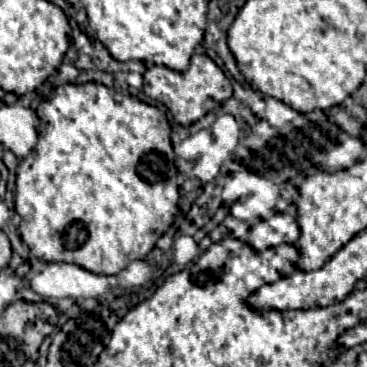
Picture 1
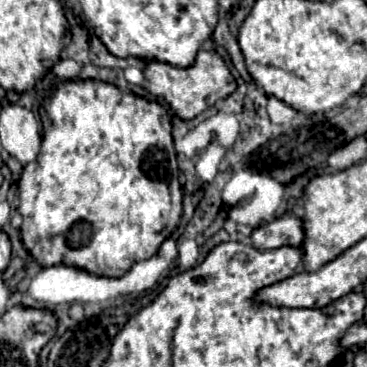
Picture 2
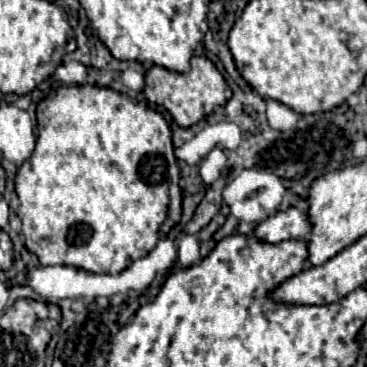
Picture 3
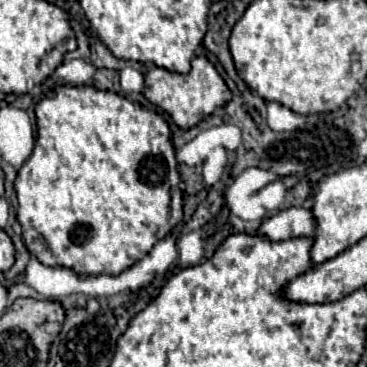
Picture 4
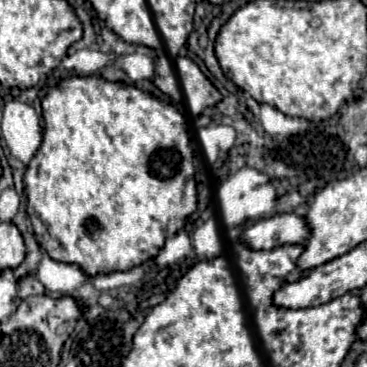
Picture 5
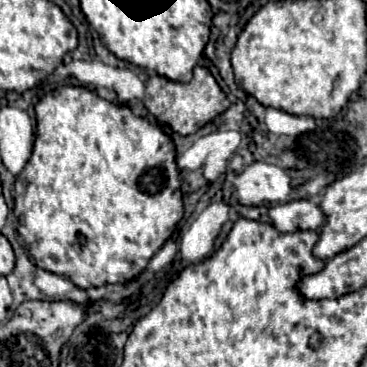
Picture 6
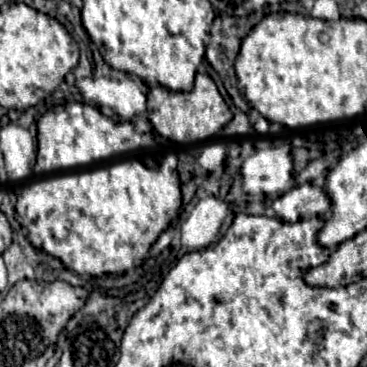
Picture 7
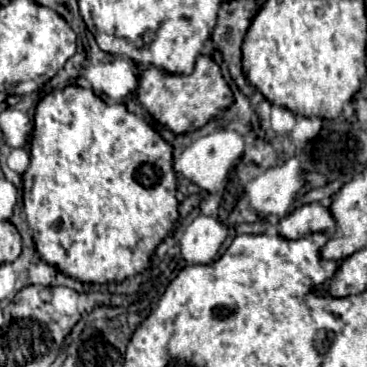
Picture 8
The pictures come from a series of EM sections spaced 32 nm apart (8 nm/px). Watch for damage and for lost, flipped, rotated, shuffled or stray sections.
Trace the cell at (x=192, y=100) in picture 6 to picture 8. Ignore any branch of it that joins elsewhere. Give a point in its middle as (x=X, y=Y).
(x=188, y=102)

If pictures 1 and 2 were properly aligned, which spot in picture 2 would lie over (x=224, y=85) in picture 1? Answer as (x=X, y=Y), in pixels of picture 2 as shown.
(x=229, y=80)

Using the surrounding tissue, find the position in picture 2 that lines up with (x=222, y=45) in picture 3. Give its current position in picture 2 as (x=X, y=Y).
(x=232, y=41)

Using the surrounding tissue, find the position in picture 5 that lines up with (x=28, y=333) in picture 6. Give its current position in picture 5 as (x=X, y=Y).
(x=31, y=329)

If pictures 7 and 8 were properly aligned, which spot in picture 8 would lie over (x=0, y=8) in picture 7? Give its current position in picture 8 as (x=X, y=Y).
(x=1, y=1)

